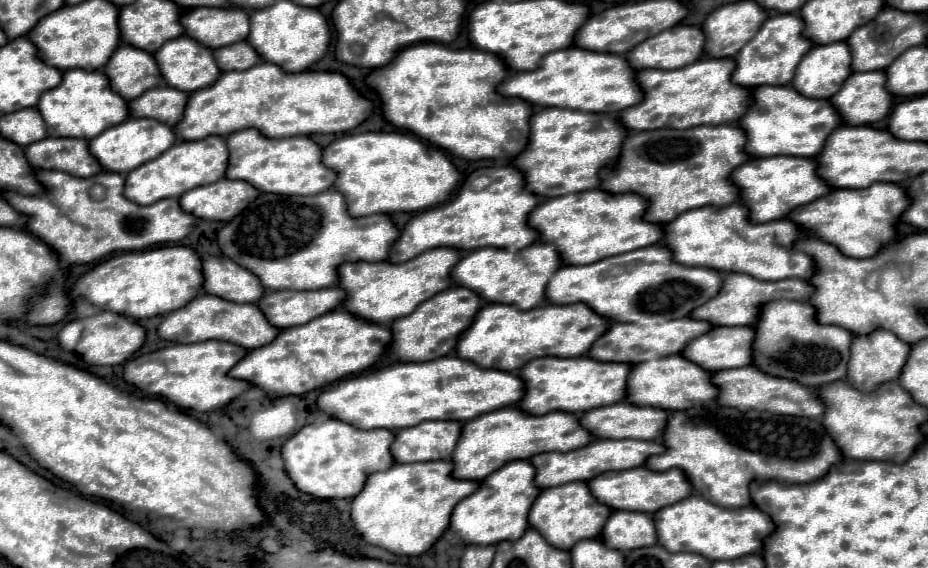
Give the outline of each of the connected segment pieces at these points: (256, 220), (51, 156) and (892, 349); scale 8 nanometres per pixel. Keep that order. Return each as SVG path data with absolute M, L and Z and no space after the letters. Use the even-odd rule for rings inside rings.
M330 188L316 196L278 196L260 194L258 200L230 220L218 232L220 250L254 272L264 288L332 288L340 282L340 264L344 262L382 262L388 260L388 248L400 236L388 214L354 218L344 208L344 196Z
M52 136L26 148L28 162L42 170L62 170L88 178L102 172L100 162L90 154L86 140L52 140Z
M874 330L866 336L858 334L852 342L852 356L848 362L848 374L846 380L854 388L860 388L860 392L868 392L868 388L876 388L876 384L884 384L884 380L896 380L900 376L900 368L904 368L904 360L908 360L908 346L898 336L892 336L892 332Z

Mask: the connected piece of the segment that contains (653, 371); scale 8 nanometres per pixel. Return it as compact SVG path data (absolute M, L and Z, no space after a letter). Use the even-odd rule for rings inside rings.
M682 354L634 364L628 376L628 402L636 406L656 406L674 412L684 408L700 408L700 404L714 404L718 394L720 388L712 382L712 372L700 368L700 364L684 358Z

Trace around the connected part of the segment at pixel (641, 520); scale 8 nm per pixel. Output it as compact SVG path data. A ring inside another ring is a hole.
M616 510L610 514L604 530L602 542L620 552L632 548L644 548L656 544L656 528L652 528L652 516L644 512L624 512Z

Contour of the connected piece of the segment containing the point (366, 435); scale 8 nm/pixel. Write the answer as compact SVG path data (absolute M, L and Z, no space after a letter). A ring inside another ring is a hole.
M330 418L322 424L308 424L286 440L282 444L282 458L286 462L288 476L300 492L316 498L352 498L360 492L360 484L364 484L364 476L368 476L368 472L378 472L396 464L390 452L394 438L396 432L386 428L360 430L352 428L352 424Z

